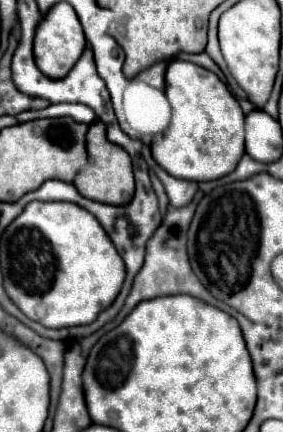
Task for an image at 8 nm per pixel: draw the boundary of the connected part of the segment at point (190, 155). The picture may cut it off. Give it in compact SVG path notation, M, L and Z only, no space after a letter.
M173 60L165 70L165 96L171 104L171 122L167 130L153 136L155 162L171 176L195 182L231 174L245 154L245 114L225 84L197 64Z

